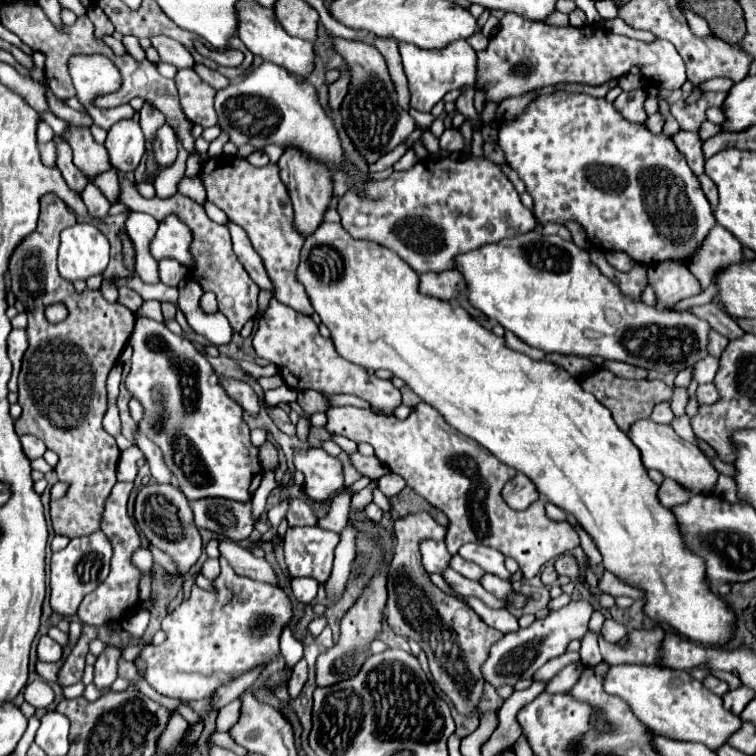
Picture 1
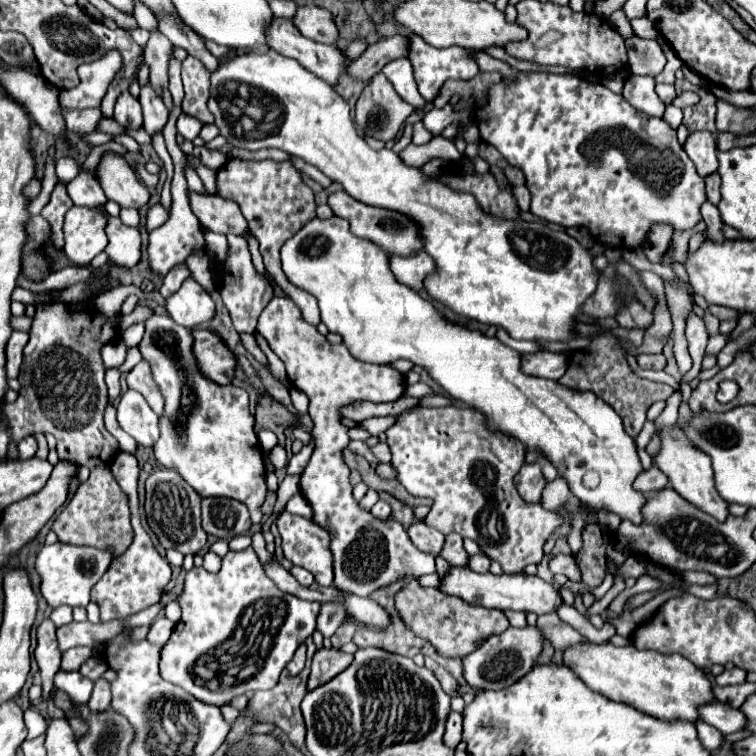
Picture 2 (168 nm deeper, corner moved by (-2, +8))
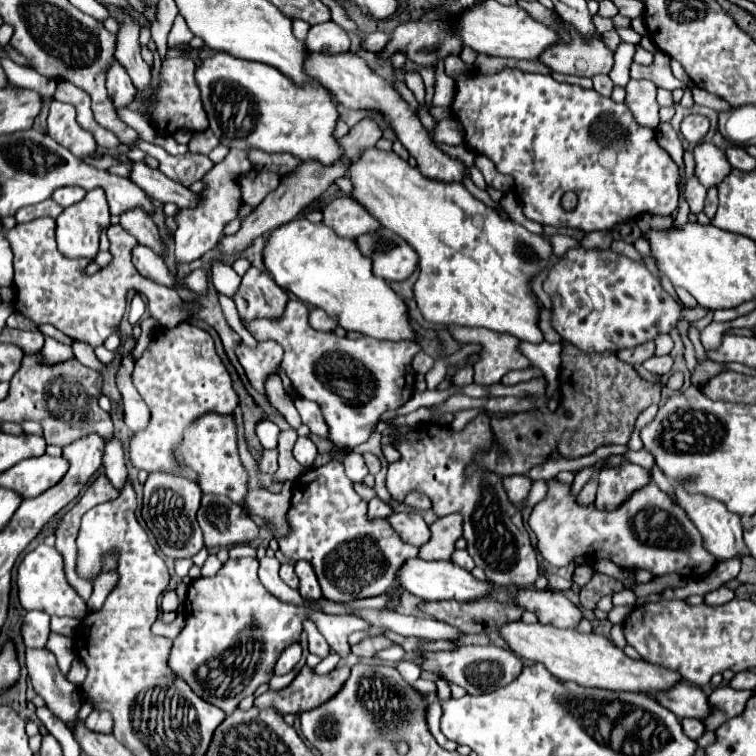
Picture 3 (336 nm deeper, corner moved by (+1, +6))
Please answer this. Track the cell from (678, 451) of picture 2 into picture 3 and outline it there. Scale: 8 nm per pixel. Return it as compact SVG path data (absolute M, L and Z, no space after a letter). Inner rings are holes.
M673 482L675 484L675 498L677 504L687 512L687 516L693 520L693 524L699 528L699 532L705 538L705 548L717 556L719 560L727 560L733 556L743 556L745 554L745 542L743 542L743 530L741 530L741 522L739 522L739 514L733 514L729 510L725 510L725 506L705 494L689 494L685 490L685 486L681 486L681 482Z

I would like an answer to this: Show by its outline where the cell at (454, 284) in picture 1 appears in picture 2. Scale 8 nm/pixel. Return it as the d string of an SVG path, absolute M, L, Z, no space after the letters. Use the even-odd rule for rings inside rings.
M414 252L410 256L394 256L390 254L390 270L396 274L396 280L420 290L422 280L428 272L434 272L434 260L426 252Z

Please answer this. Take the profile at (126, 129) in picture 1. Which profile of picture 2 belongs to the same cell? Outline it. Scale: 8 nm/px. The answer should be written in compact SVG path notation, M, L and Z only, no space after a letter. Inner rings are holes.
M128 90L118 96L116 108L114 108L114 120L118 120L126 128L140 128L142 126L140 102Z

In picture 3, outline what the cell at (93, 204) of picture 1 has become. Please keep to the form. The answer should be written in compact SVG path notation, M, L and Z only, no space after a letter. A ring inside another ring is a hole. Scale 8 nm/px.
M63 186L63 188L55 190L51 198L53 198L57 204L61 204L63 208L67 208L67 206L71 206L71 204L81 202L81 198L85 198L85 194L87 194L87 190L81 190L79 186Z

